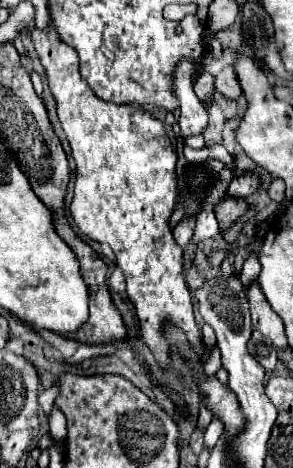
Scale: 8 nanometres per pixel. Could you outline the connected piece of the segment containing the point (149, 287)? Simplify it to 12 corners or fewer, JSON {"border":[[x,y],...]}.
{"border":[[54,26],[28,28],[76,162],[72,218],[110,244],[168,366],[202,352],[168,220],[178,154],[150,110],[98,98]]}

